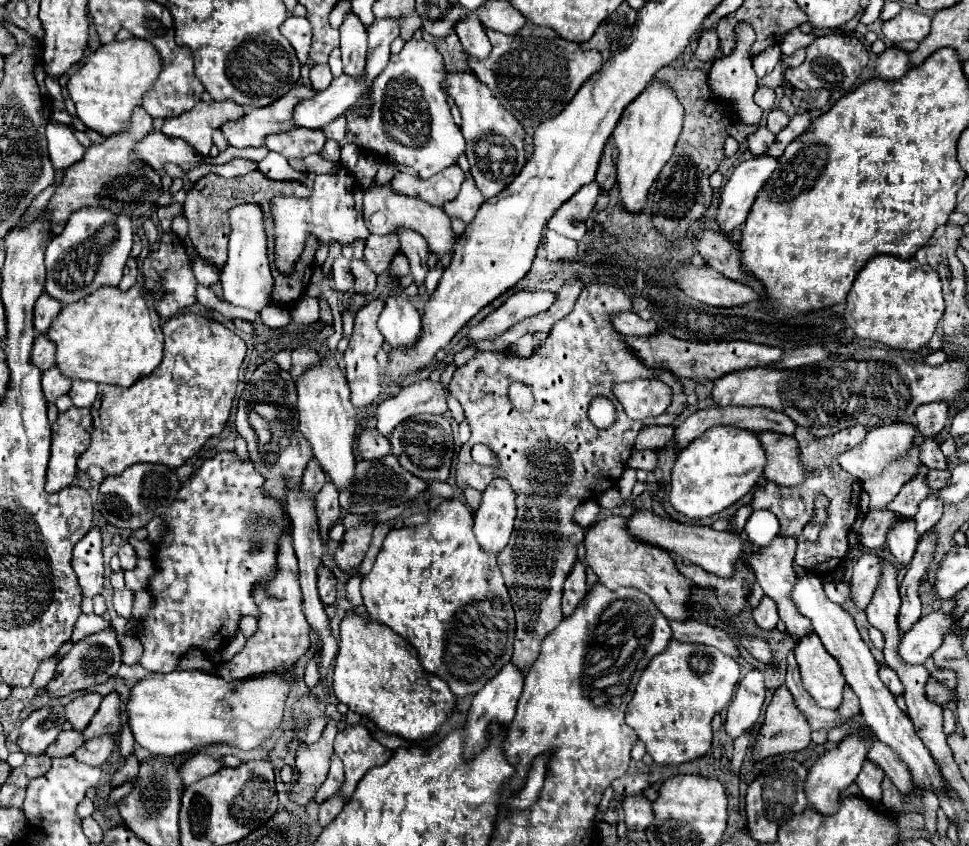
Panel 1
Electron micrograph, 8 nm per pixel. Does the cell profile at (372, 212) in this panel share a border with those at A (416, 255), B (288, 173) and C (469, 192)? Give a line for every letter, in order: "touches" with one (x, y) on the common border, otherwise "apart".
A: touches (415, 232)
B: apart
C: touches (446, 213)

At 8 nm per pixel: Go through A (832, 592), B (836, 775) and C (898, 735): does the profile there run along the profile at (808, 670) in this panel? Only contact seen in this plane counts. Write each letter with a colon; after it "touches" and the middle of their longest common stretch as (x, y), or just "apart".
A: apart
B: apart
C: touches (830, 655)

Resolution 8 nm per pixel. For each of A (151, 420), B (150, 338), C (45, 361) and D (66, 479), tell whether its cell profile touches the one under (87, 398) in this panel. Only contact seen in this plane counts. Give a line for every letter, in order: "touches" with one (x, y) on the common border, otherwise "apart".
A: touches (96, 397)
B: touches (85, 380)
C: apart
D: touches (80, 407)

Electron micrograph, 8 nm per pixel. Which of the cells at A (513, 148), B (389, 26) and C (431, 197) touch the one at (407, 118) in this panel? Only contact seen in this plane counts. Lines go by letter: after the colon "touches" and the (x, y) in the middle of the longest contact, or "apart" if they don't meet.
A: touches (464, 139)
B: touches (382, 70)
C: touches (427, 178)

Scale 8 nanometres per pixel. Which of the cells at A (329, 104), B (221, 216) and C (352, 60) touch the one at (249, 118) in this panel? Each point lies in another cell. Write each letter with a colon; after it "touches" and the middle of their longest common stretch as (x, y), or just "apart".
A: touches (295, 105)
B: apart
C: apart

